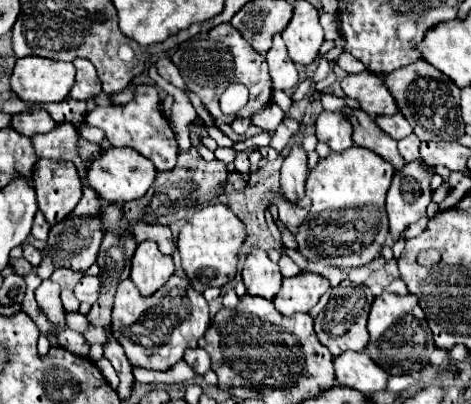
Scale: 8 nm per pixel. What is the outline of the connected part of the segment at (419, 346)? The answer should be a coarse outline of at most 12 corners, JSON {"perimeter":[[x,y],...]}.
{"perimeter":[[415,295],[371,305],[367,355],[391,375],[429,365],[435,343]]}

